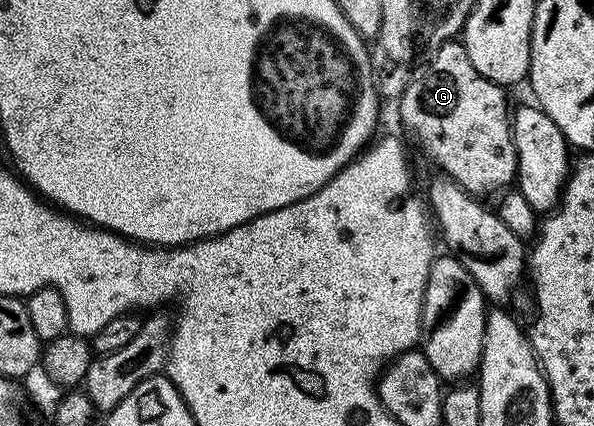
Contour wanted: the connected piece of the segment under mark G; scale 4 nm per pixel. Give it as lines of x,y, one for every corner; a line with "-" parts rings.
453,40
445,46
439,46
427,59
423,69
403,89
400,118
404,121
405,128
412,130
417,144
424,149
425,156
440,169
437,171
443,172
473,196
485,196
491,190
513,185
516,177
516,149
512,139
510,105
508,106
508,98
504,95
507,94
505,87
486,80
486,76
482,76
478,68
470,64
470,56
466,56
463,44

